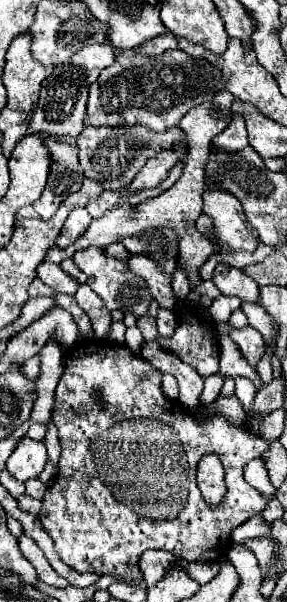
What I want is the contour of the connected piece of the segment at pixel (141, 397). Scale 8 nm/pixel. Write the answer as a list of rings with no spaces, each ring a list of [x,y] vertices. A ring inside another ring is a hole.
[[[86,339],[86,343],[80,343],[76,345],[74,349],[70,349],[66,353],[66,361],[64,361],[64,373],[60,377],[60,383],[56,387],[56,399],[54,399],[54,407],[52,407],[52,419],[58,427],[58,437],[60,437],[60,445],[62,445],[62,455],[60,455],[60,461],[58,461],[58,475],[56,479],[52,481],[52,485],[48,485],[46,489],[46,495],[42,499],[42,511],[40,511],[40,523],[44,525],[44,529],[48,531],[48,535],[52,537],[54,541],[54,549],[56,553],[60,555],[60,559],[70,565],[72,569],[76,569],[78,573],[96,573],[96,575],[112,575],[116,577],[118,581],[124,581],[124,583],[136,583],[140,585],[144,581],[144,577],[138,567],[138,560],[140,555],[150,549],[166,549],[166,551],[172,551],[174,555],[178,555],[180,559],[184,561],[218,561],[224,557],[224,553],[228,551],[228,547],[232,545],[232,531],[248,521],[250,517],[262,513],[262,509],[266,507],[266,503],[270,501],[270,497],[264,497],[260,495],[252,485],[248,485],[248,481],[244,479],[244,467],[248,461],[264,455],[268,451],[268,445],[270,441],[268,439],[262,439],[262,437],[250,437],[246,433],[244,427],[232,427],[224,417],[212,417],[212,419],[204,419],[202,423],[190,413],[190,411],[184,411],[184,407],[180,407],[180,403],[176,403],[174,399],[168,399],[164,393],[162,393],[162,373],[160,369],[156,369],[148,359],[140,357],[140,355],[134,355],[126,345],[118,345],[114,347],[114,343],[110,341],[104,341],[104,339]],[[146,373],[148,379],[142,379],[140,381],[140,375]],[[206,453],[216,453],[222,461],[222,467],[224,467],[224,473],[226,473],[226,487],[228,487],[228,493],[224,497],[224,501],[218,505],[218,507],[210,507],[198,487],[196,487],[196,467],[198,467],[198,461],[200,457],[204,457]]]

